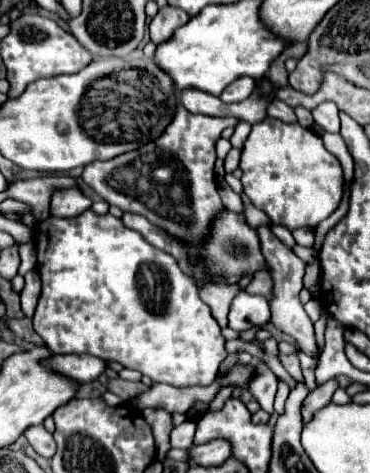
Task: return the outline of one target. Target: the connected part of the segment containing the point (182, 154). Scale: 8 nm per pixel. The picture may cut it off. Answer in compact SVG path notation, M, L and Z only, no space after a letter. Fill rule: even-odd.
M178 103L176 115L160 139L110 161L92 161L82 173L84 183L88 183L104 201L120 207L122 211L144 215L148 221L168 231L168 235L188 247L188 265L200 287L218 283L208 275L214 265L200 253L200 247L208 239L214 221L224 211L214 177L216 141L226 127L236 123L238 119L234 117L194 115Z

